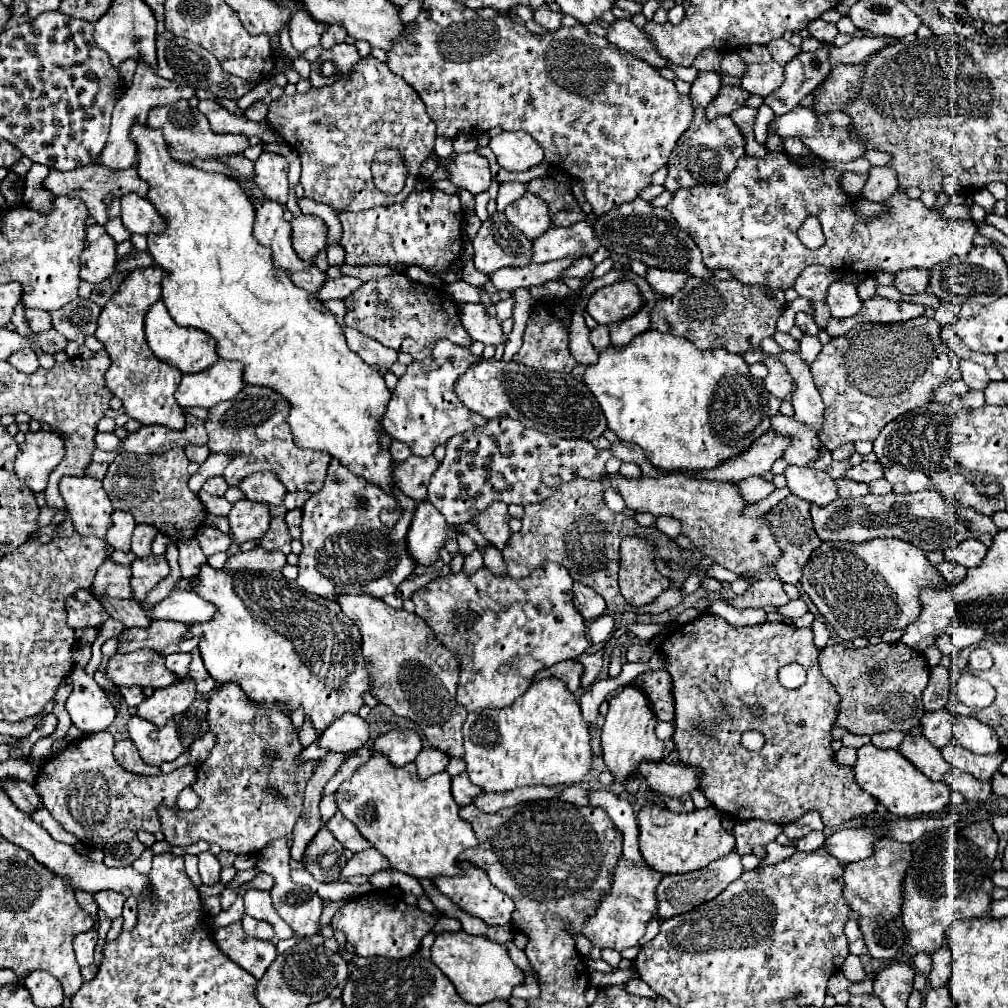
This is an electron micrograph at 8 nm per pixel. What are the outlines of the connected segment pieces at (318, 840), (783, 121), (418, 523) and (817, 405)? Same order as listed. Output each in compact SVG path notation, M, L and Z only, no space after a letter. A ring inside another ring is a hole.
M322 826L314 840L308 844L304 862L306 870L310 870L318 882L334 882L346 864L344 846L340 846L334 834Z
M798 106L796 110L782 114L782 116L774 116L772 122L768 124L768 132L770 134L778 134L780 138L800 138L814 154L818 154L824 160L840 160L840 162L850 162L856 160L858 156L862 156L866 152L864 146L860 146L858 140L850 140L848 134L848 126L850 126L850 118L848 114L824 114L822 118L816 116L810 108Z
M422 500L416 506L412 526L408 530L408 550L418 564L434 564L438 558L438 548L444 546L448 538L456 538L458 528L448 528L440 510L432 502Z
M784 352L780 356L780 360L786 364L788 374L794 378L796 382L796 390L792 394L792 406L794 406L794 416L796 420L802 420L804 424L814 426L816 430L822 428L822 398L812 382L812 374L810 368L800 360L800 354L792 354L792 352Z

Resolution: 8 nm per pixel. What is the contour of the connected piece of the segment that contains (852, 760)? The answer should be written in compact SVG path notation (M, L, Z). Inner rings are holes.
M840 748L836 764L844 766L844 768L854 768L854 764L856 764L856 750L854 748Z

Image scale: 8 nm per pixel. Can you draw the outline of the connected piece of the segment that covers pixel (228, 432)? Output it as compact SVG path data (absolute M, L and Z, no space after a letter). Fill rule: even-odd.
M248 384L236 398L210 408L210 418L206 420L206 430L210 436L208 448L212 452L224 450L234 456L234 460L224 470L224 478L230 486L236 486L244 476L252 472L272 470L290 492L320 490L326 478L330 454L316 450L300 450L300 446L294 444L292 430L286 422L290 408L292 406L288 404L288 400L280 398L276 390L252 384Z

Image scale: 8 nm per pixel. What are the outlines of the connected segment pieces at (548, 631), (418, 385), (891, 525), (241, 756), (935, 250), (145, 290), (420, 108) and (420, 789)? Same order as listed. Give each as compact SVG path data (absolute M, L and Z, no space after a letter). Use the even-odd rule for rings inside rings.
M544 562L530 576L514 580L510 576L496 576L486 566L468 576L464 570L458 574L446 574L434 578L424 588L412 594L416 604L416 614L434 630L436 638L460 658L460 682L458 682L458 702L474 712L478 708L504 708L510 706L524 690L532 684L534 674L542 668L554 666L568 658L578 658L586 646L586 626L572 604L572 584L568 570L554 562Z
M444 338L436 342L432 354L424 360L408 364L406 374L398 380L398 386L392 392L388 408L382 416L384 430L394 440L404 442L412 450L412 454L432 456L434 448L446 444L454 434L484 426L488 420L462 406L460 398L454 392L456 378L460 378L460 374L464 374L464 370L468 370L468 366L476 362L480 362L480 358L470 354L468 348L456 346L454 342L448 342Z
M934 490L916 494L866 494L862 498L836 498L828 506L812 504L810 514L814 530L822 540L844 540L844 542L868 542L874 538L900 538L914 544L920 550L948 550L962 544L968 538L976 538L986 546L992 544L992 536L998 532L990 516L976 514L972 508L952 504Z
M228 682L214 690L208 702L208 724L218 736L218 744L212 748L210 756L198 766L198 780L192 784L192 790L200 796L200 804L192 812L174 812L168 808L160 810L160 822L164 840L170 846L190 846L200 840L210 844L218 844L222 850L234 854L260 854L268 842L276 838L284 838L292 832L304 800L304 788L312 778L314 770L320 766L320 760L298 762L304 746L300 744L298 730L294 728L290 714L280 714L280 710L264 710L262 706L252 706L248 696L240 690L240 686ZM270 788L278 788L278 794L270 792Z
M770 152L768 158L764 158L764 160L754 160L754 158L748 158L748 156L746 156L746 158L740 160L738 164L740 164L740 166L736 166L736 170L730 174L730 178L728 178L726 184L722 184L722 186L712 184L712 186L696 186L696 188L690 188L690 190L678 190L678 192L674 194L674 198L672 198L672 202L670 202L666 208L672 212L676 224L682 226L688 234L694 236L698 248L702 250L706 268L710 268L712 272L716 272L716 270L728 270L734 280L744 282L744 284L748 284L748 286L768 286L768 288L776 288L776 290L788 290L788 288L794 286L794 282L796 282L796 278L800 276L800 272L802 272L806 266L814 264L814 262L816 262L816 264L822 264L822 266L828 266L828 268L834 268L834 270L838 270L838 272L854 272L854 274L866 274L866 270L868 270L870 274L876 274L876 272L896 274L896 272L908 270L908 268L932 270L936 264L946 262L946 260L952 258L952 256L964 256L964 254L968 254L968 250L974 246L974 244L972 244L972 238L974 238L974 230L978 232L978 228L974 228L974 224L972 224L970 220L952 220L952 222L946 222L946 220L942 220L942 216L938 214L938 210L930 210L930 208L926 208L926 206L922 204L920 199L910 199L906 194L898 194L898 192L886 202L886 206L890 206L890 216L882 216L882 218L874 218L874 220L862 220L860 216L854 214L852 198L848 198L848 196L842 192L842 188L840 188L840 172L832 170L832 168L830 168L828 164L824 164L824 162L816 162L816 164L796 164L796 162L792 162L786 154ZM808 216L816 216L816 218L818 218L818 222L820 222L820 226L822 226L822 232L824 232L824 236L826 236L826 244L824 244L822 248L818 248L818 250L806 248L806 246L800 242L800 238L798 238L798 230L800 230L800 226L804 224L804 220L806 220Z
M160 266L136 268L134 272L130 272L128 278L120 284L118 294L114 294L102 308L96 338L104 344L104 350L112 360L106 372L106 388L122 400L126 414L130 418L136 418L144 426L162 424L172 430L184 430L186 416L174 398L182 372L156 358L144 336L144 316L150 304L162 298L164 274L166 272Z
M362 58L348 78L334 82L332 86L312 88L308 94L282 96L272 100L268 106L266 122L290 144L296 148L302 160L302 176L300 182L304 186L304 196L316 202L330 204L334 210L350 210L360 212L376 206L390 206L396 202L404 202L406 196L414 190L414 184L420 176L422 162L434 152L436 126L432 118L428 118L426 106L416 94L416 90L404 82L398 74L390 72L390 68L376 58ZM382 148L396 148L402 154L402 162L408 170L406 186L400 194L380 194L372 182L372 162L374 154Z
M372 754L372 758L358 766L348 782L342 782L336 796L338 810L352 820L364 838L368 838L374 848L388 858L394 870L410 874L414 878L436 878L436 876L454 876L460 868L456 868L456 858L466 850L476 846L476 834L468 822L458 816L458 806L450 792L450 774L438 772L426 780L420 780L416 774L416 764L410 762L406 766L392 766L384 754Z

